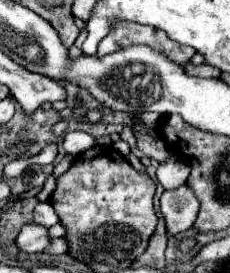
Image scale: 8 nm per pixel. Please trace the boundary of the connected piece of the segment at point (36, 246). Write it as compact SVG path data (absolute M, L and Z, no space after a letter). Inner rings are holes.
M26 224L18 238L16 238L16 248L20 252L42 252L48 244L50 244L50 238L48 238L48 230L44 226L38 226L38 224Z

